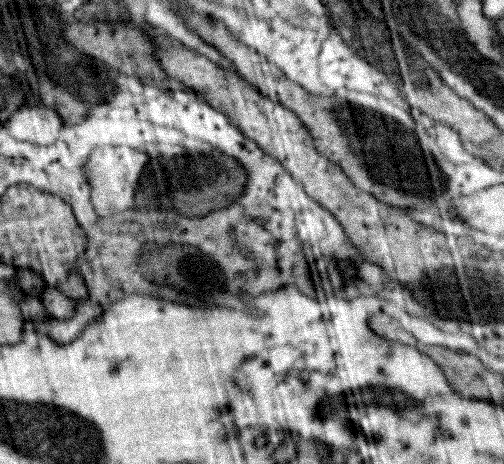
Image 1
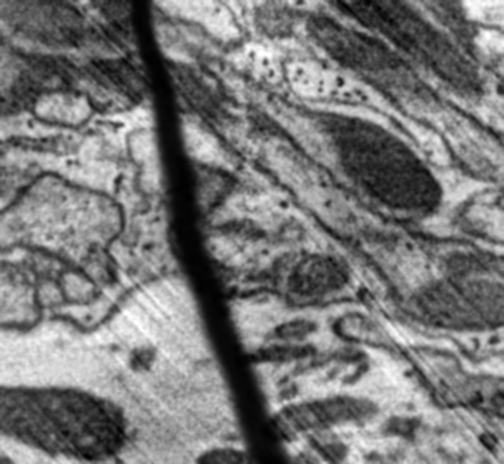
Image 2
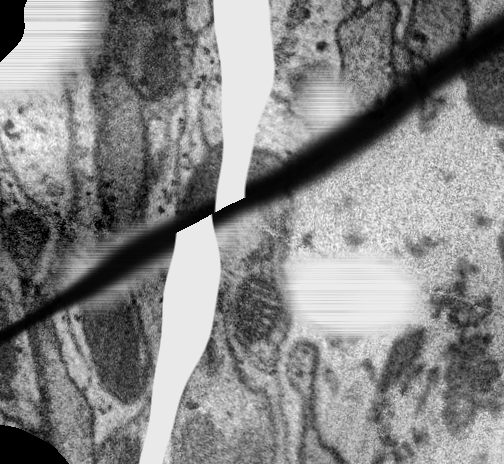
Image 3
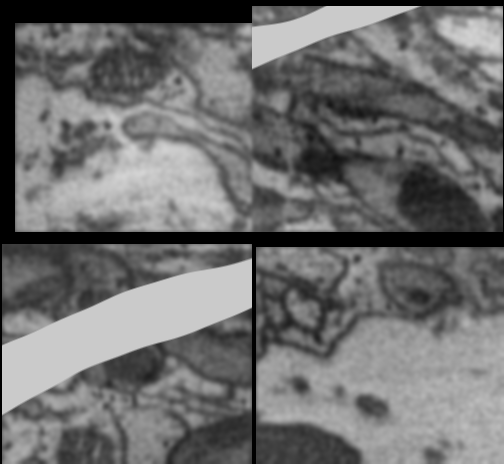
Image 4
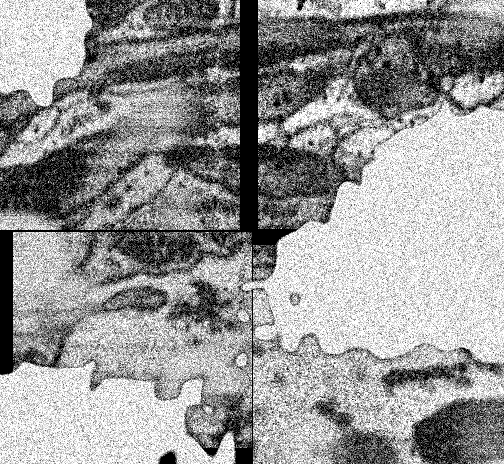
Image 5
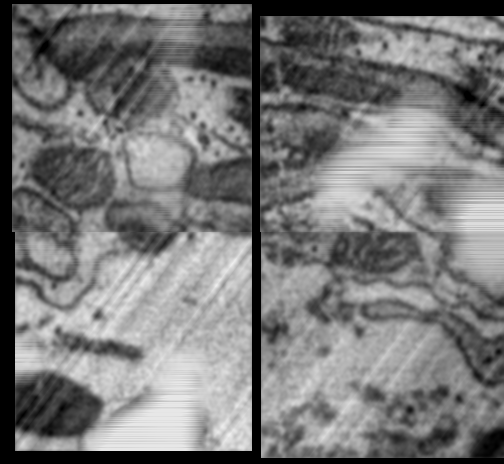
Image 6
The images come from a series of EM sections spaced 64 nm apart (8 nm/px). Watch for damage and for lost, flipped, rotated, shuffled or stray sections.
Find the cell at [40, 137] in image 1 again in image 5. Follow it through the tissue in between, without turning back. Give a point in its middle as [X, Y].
[471, 90]

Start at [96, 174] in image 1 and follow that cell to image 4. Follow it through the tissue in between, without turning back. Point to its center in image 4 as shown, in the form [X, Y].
[150, 435]

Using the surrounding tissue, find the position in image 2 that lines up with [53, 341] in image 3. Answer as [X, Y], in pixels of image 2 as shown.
[414, 106]

